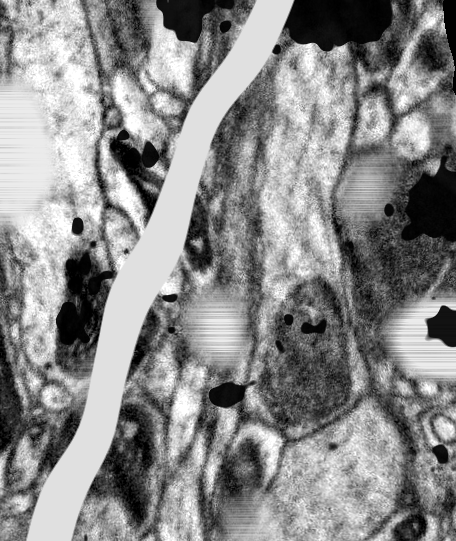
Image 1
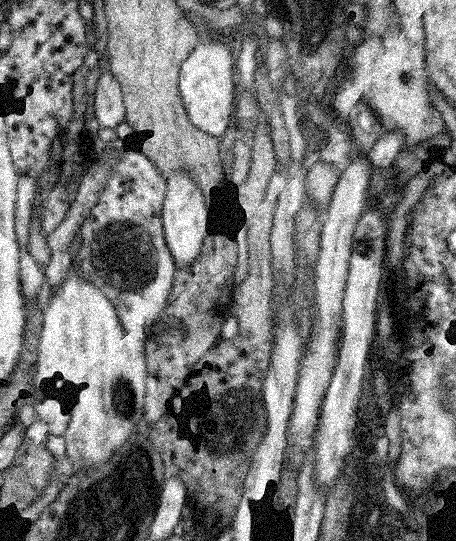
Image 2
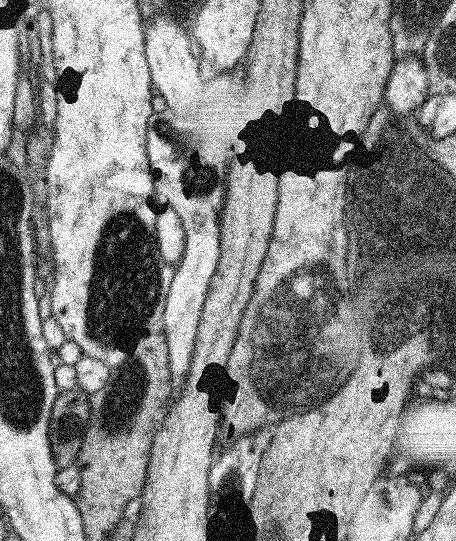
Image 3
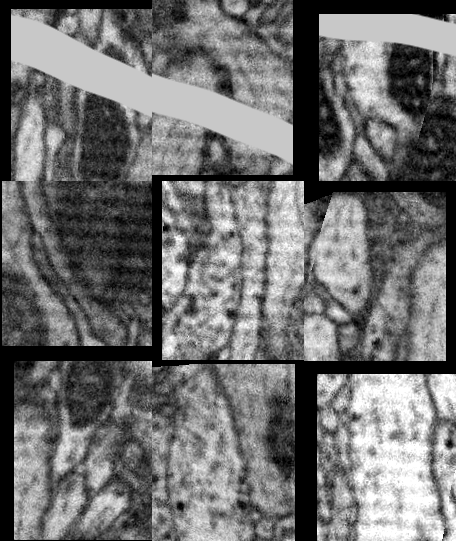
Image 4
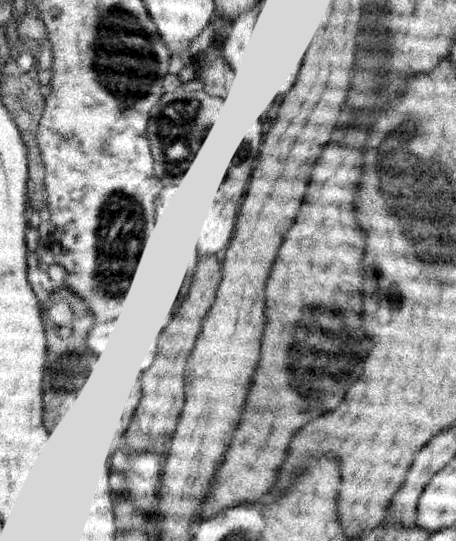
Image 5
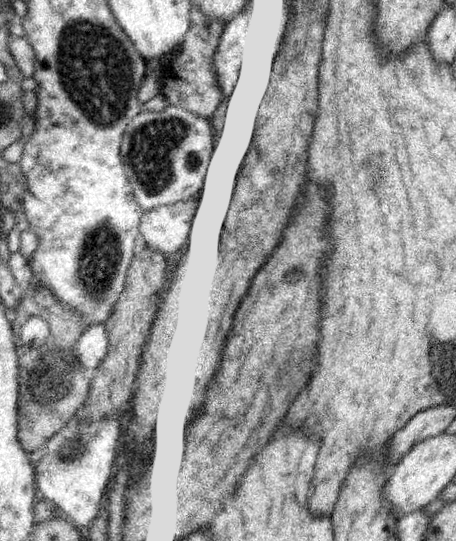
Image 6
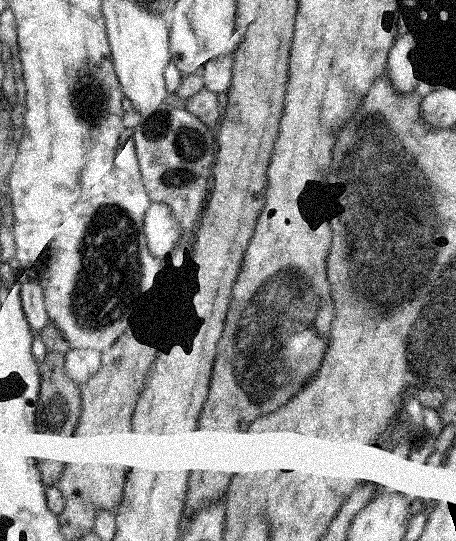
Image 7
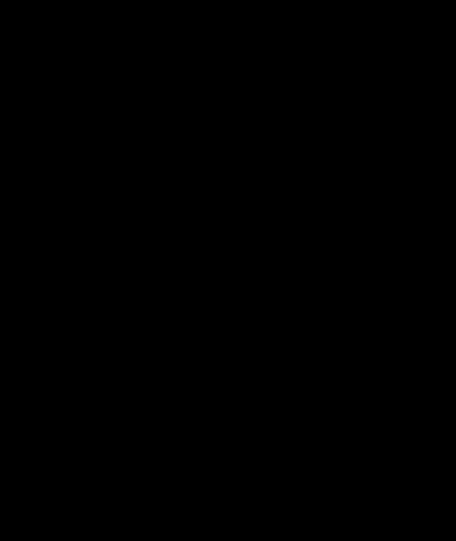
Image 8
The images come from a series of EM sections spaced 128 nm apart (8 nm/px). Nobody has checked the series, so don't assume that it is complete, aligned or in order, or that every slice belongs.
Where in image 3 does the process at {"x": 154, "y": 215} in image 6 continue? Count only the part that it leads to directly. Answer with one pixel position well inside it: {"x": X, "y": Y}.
{"x": 170, "y": 231}

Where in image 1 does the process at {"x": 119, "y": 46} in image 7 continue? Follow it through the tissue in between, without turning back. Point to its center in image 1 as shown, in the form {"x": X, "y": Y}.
{"x": 150, "y": 131}

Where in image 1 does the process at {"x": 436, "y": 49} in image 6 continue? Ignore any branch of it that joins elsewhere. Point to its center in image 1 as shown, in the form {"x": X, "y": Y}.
{"x": 375, "y": 121}

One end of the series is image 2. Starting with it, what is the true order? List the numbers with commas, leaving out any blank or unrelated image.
2, 4, 1, 3, 7, 5, 6

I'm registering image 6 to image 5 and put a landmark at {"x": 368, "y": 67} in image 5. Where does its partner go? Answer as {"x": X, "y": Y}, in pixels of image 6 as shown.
{"x": 336, "y": 77}

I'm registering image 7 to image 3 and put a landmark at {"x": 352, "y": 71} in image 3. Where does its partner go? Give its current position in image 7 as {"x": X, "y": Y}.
{"x": 340, "y": 78}

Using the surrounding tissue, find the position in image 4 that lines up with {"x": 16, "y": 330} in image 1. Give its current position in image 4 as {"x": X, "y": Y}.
{"x": 341, "y": 52}

